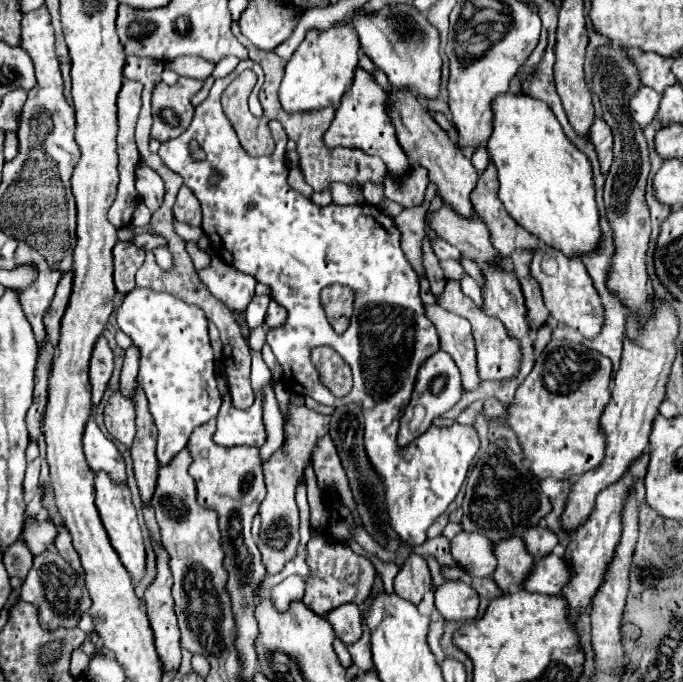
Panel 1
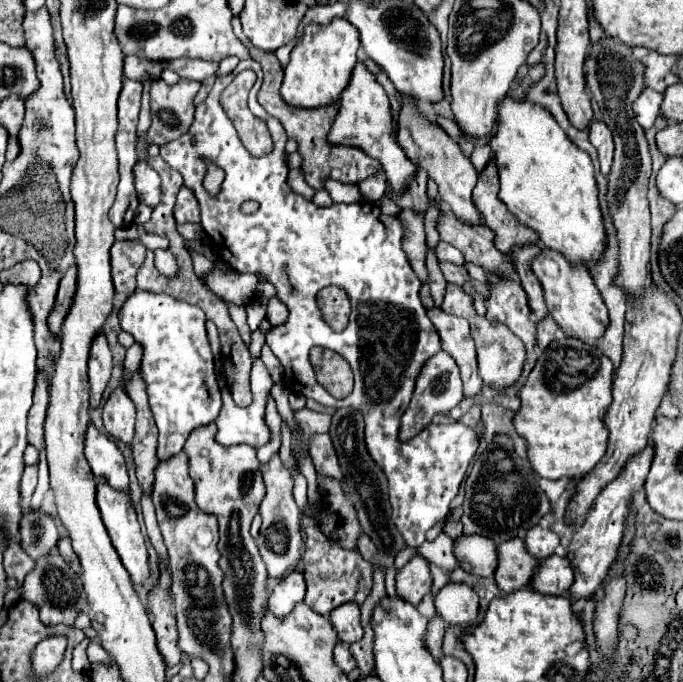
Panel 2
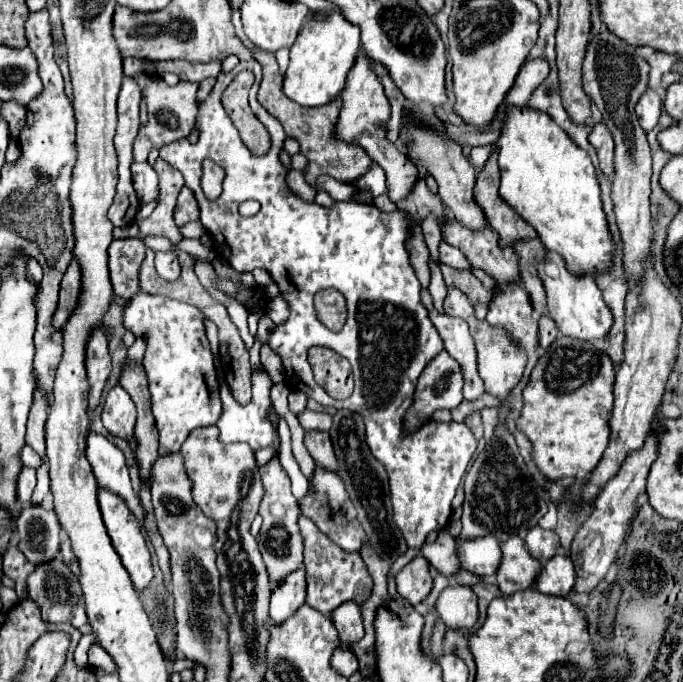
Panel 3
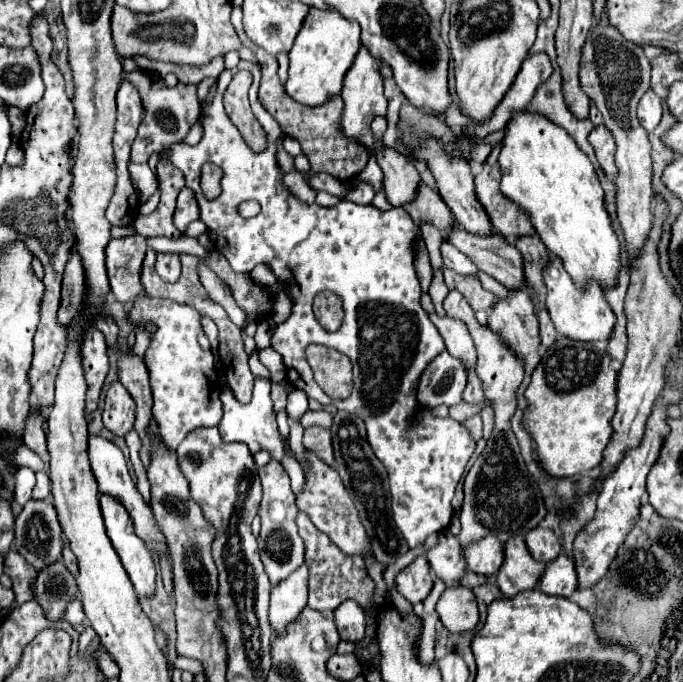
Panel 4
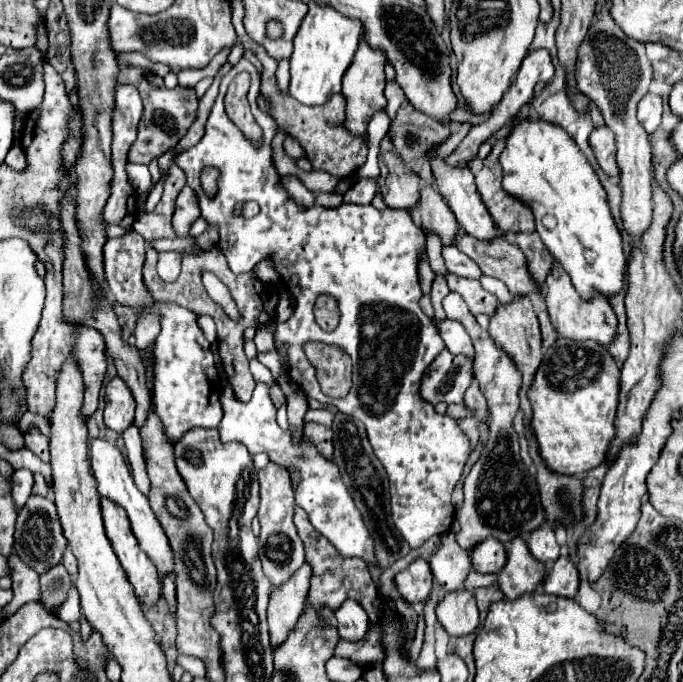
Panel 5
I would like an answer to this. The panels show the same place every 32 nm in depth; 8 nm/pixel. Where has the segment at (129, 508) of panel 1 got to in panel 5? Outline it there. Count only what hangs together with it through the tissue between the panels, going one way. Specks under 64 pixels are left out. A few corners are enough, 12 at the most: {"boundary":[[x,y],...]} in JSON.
{"boundary":[[102,500],[106,536],[142,606],[160,580],[128,528],[124,508]]}

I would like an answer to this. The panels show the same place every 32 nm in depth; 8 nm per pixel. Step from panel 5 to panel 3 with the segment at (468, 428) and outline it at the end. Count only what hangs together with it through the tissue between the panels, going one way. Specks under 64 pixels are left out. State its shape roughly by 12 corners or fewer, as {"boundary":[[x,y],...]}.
{"boundary":[[472,414],[464,424],[472,430],[476,440],[482,440],[480,414]]}

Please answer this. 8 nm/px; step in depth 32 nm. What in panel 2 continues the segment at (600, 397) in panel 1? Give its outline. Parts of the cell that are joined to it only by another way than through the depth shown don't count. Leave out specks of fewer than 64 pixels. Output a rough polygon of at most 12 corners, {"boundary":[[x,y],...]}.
{"boundary":[[556,338],[520,390],[516,432],[542,478],[608,444],[614,366]]}

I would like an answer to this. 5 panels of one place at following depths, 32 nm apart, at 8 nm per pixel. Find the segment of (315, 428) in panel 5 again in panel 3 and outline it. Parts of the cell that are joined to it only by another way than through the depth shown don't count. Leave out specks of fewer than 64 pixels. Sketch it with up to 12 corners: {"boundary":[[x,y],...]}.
{"boundary":[[308,430],[304,446],[324,468],[336,472],[330,434]]}

